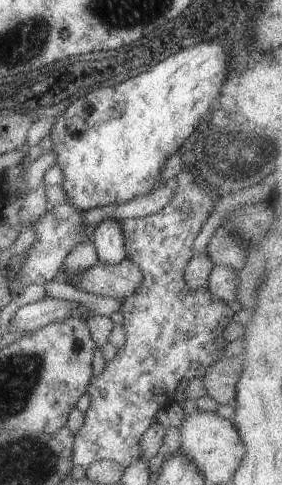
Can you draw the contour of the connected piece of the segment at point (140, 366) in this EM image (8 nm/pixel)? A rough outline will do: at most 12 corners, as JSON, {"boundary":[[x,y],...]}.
{"boundary":[[185,167],[122,221],[142,281],[71,447],[124,468],[178,382],[224,358],[233,312],[183,278],[220,191]]}

